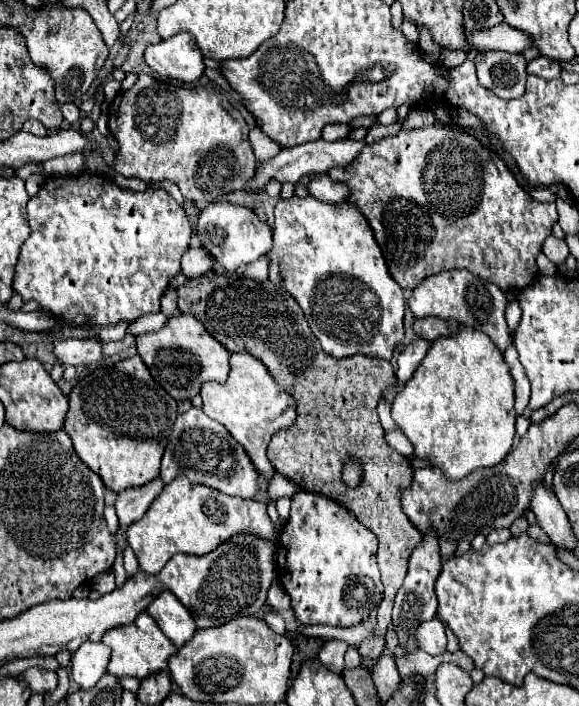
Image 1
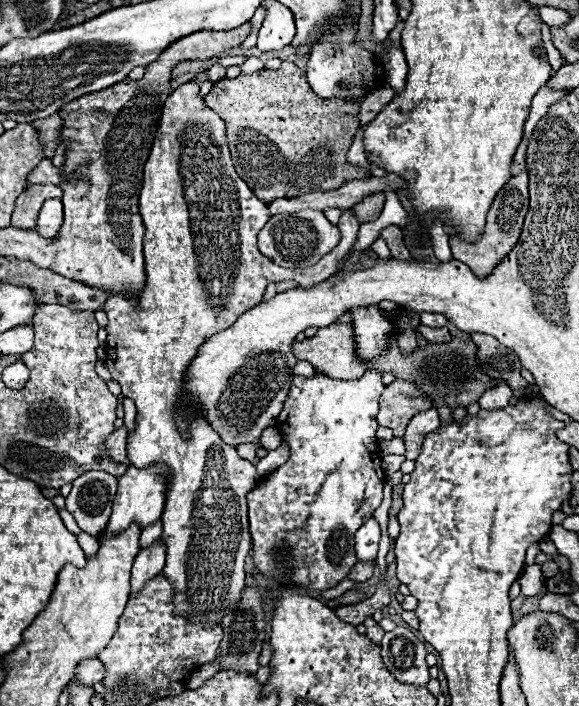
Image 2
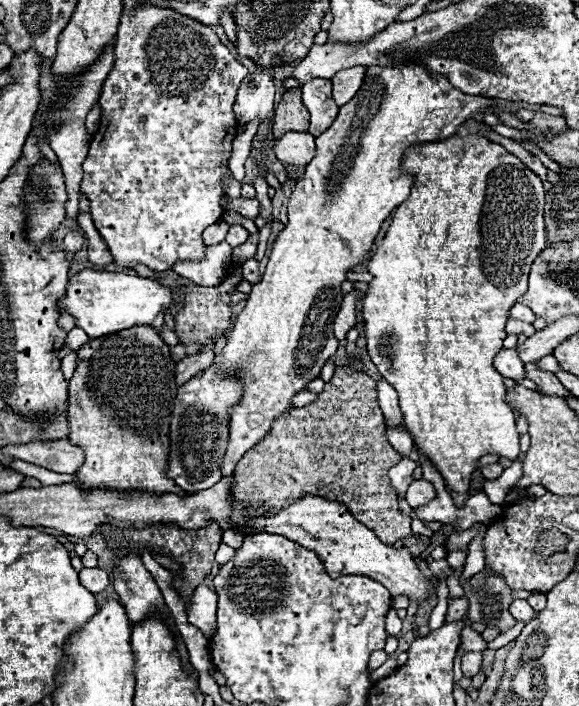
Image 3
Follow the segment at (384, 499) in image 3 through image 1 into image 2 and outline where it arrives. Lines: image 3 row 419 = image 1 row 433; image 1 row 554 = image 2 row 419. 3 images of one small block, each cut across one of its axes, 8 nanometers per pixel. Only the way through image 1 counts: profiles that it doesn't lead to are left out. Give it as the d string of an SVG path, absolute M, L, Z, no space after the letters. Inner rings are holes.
M394 380L380 396L378 424L392 428L394 436L402 438L410 418L428 408L432 408L432 400L416 384L410 384L410 380Z

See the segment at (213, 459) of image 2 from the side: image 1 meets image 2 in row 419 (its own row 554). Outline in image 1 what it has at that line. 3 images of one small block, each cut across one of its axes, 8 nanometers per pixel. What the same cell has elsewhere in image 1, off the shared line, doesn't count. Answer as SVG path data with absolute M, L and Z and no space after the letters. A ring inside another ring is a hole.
M180 474L164 486L148 512L128 526L128 544L136 552L140 570L146 574L158 574L174 554L186 552L202 556L240 532L258 534L270 540L276 538L276 530L266 514L266 504L232 498L202 484L190 484L186 476Z

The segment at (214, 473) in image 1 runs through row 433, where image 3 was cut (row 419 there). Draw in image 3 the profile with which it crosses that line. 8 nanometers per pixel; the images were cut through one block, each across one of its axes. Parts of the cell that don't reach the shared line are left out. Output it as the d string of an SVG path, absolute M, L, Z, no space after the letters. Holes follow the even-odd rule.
M210 366L202 372L202 376L188 380L178 388L178 396L174 402L172 422L170 422L170 462L168 476L186 490L200 492L216 484L220 474L222 456L228 444L228 408L234 406L242 396L242 384L234 378L222 378Z

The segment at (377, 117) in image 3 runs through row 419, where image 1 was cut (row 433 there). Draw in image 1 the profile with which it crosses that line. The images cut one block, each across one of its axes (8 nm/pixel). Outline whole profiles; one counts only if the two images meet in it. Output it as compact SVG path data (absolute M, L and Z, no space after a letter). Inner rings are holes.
M246 352L232 354L228 380L224 384L220 382L202 384L200 396L202 396L202 410L206 412L206 416L218 420L232 434L232 438L246 448L260 476L270 480L274 474L274 466L268 460L266 450L276 432L286 430L296 422L298 418L296 400L292 400L290 394L280 384L274 382L272 374L258 358Z

